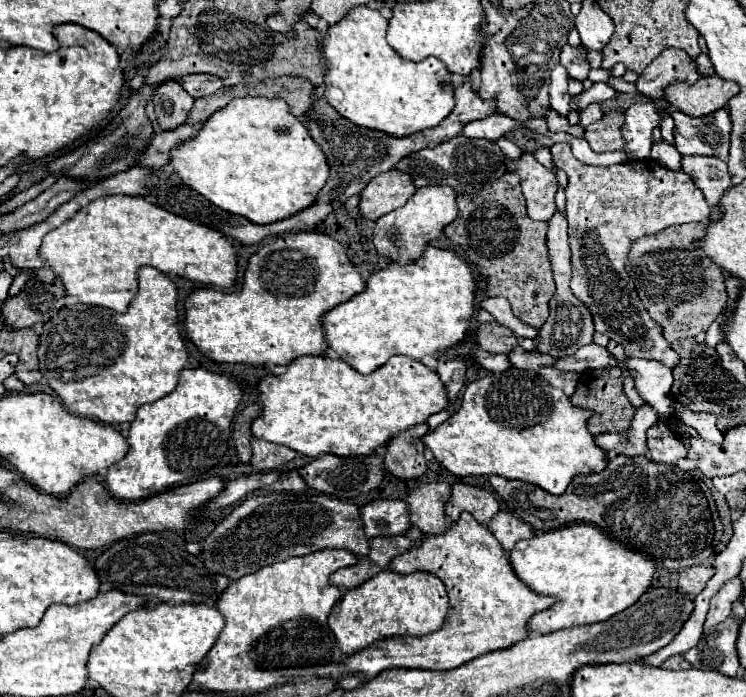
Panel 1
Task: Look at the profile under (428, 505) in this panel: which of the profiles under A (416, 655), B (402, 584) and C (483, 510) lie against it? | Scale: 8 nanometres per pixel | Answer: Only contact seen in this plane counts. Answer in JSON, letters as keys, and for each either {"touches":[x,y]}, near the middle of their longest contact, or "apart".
{"A":{"touches":[438,533]},"B":"apart","C":{"touches":[445,503]}}

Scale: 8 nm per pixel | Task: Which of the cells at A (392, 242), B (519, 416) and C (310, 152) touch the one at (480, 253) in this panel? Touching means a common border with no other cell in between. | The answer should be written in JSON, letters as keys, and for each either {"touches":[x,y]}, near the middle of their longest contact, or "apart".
{"A":{"touches":[456,214]},"B":"apart","C":"apart"}

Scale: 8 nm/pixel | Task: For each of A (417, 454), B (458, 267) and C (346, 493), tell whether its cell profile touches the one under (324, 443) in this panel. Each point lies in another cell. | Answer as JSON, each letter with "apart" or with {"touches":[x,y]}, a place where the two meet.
{"A":{"touches":[401,431]},"B":{"touches":[379,365]},"C":{"touches":[348,456]}}

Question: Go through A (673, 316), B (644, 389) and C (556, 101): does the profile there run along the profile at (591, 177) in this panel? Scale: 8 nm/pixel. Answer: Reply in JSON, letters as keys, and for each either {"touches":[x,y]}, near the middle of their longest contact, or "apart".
{"A":{"touches":[633,280]},"B":{"touches":[651,359]},"C":"apart"}

